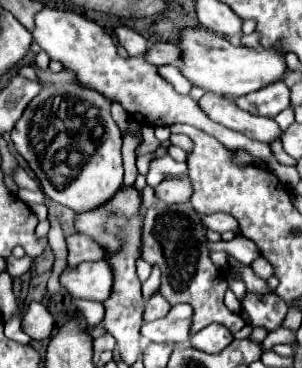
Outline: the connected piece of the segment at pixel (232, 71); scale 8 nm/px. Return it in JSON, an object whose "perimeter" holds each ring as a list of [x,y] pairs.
{"perimeter":[[[184,29],[182,39],[182,75],[196,87],[212,89],[212,93],[224,93],[230,97],[248,95],[270,83],[282,81],[286,65],[286,53],[278,47],[254,51],[248,47],[236,47],[224,37],[210,33],[208,29]]]}

